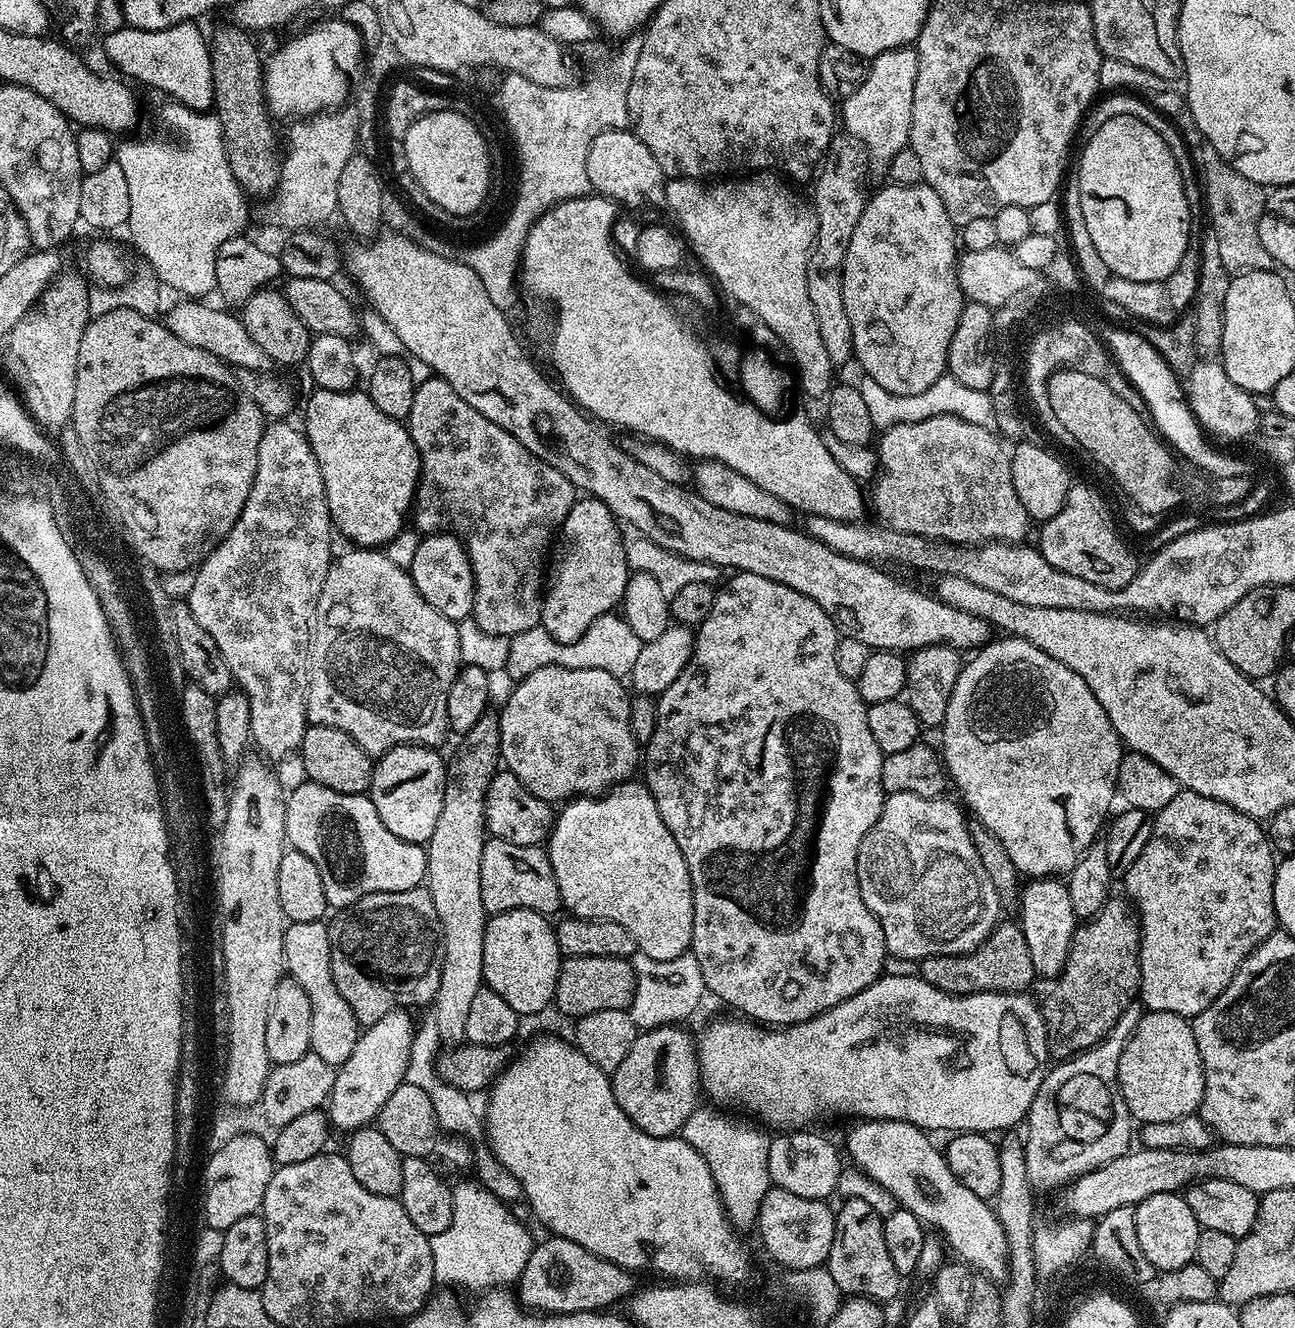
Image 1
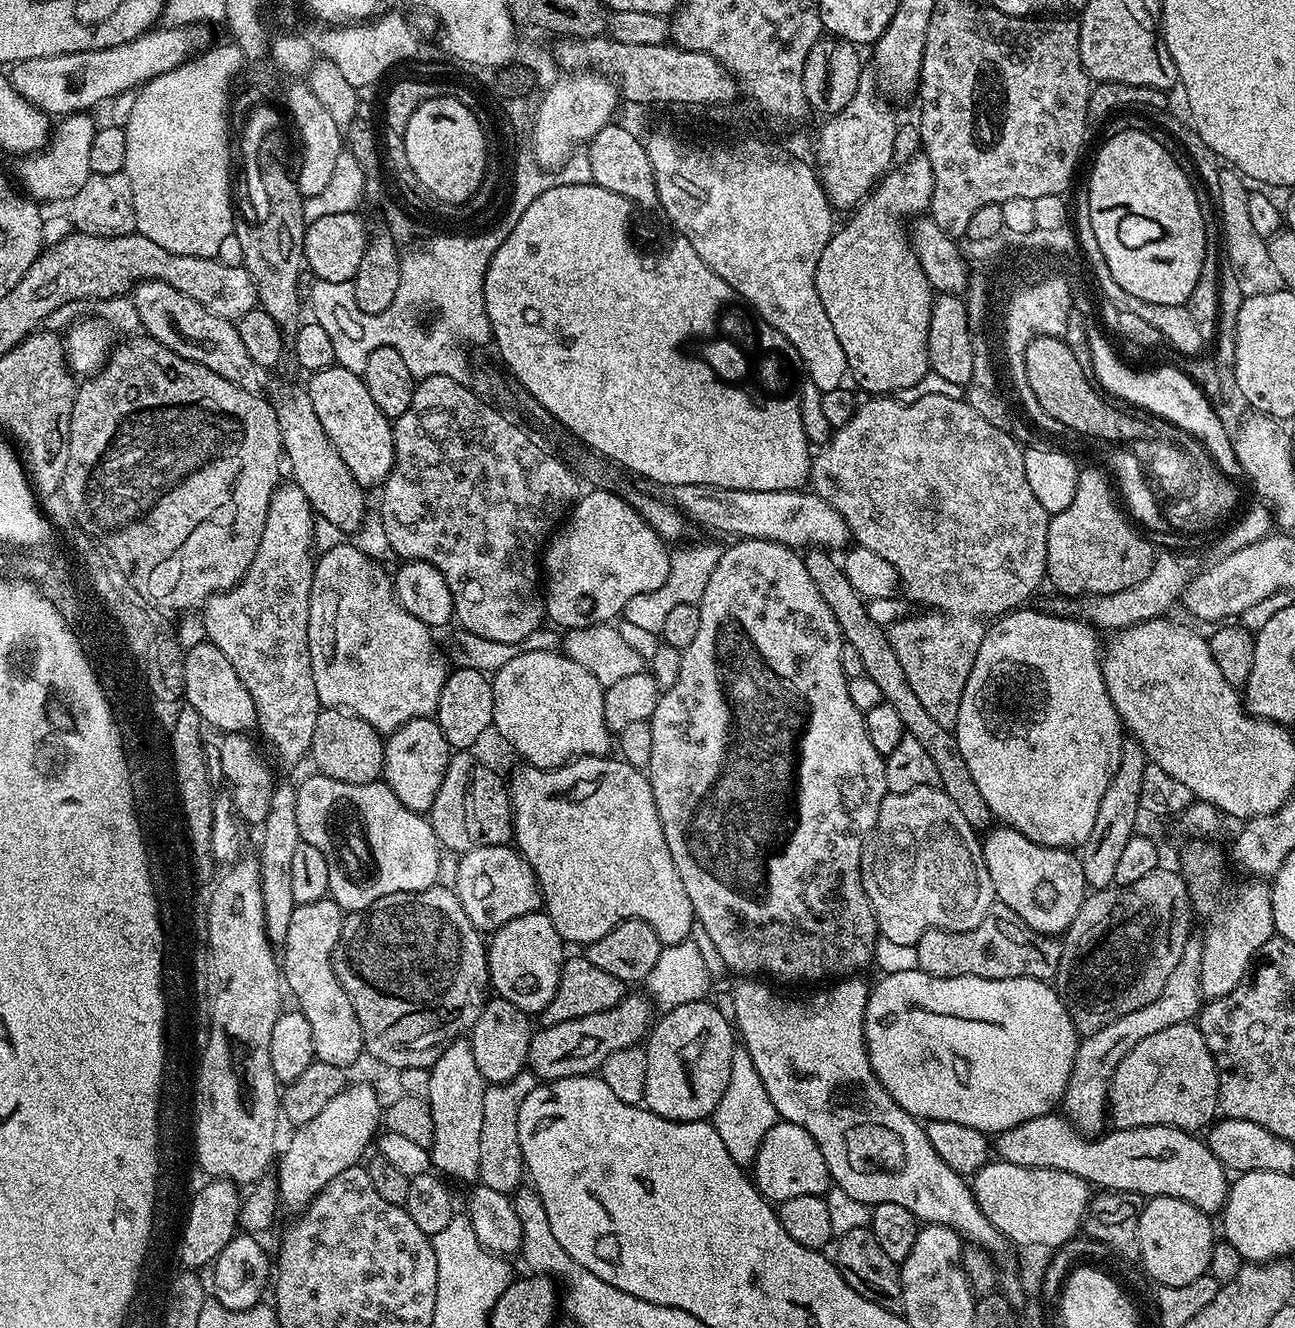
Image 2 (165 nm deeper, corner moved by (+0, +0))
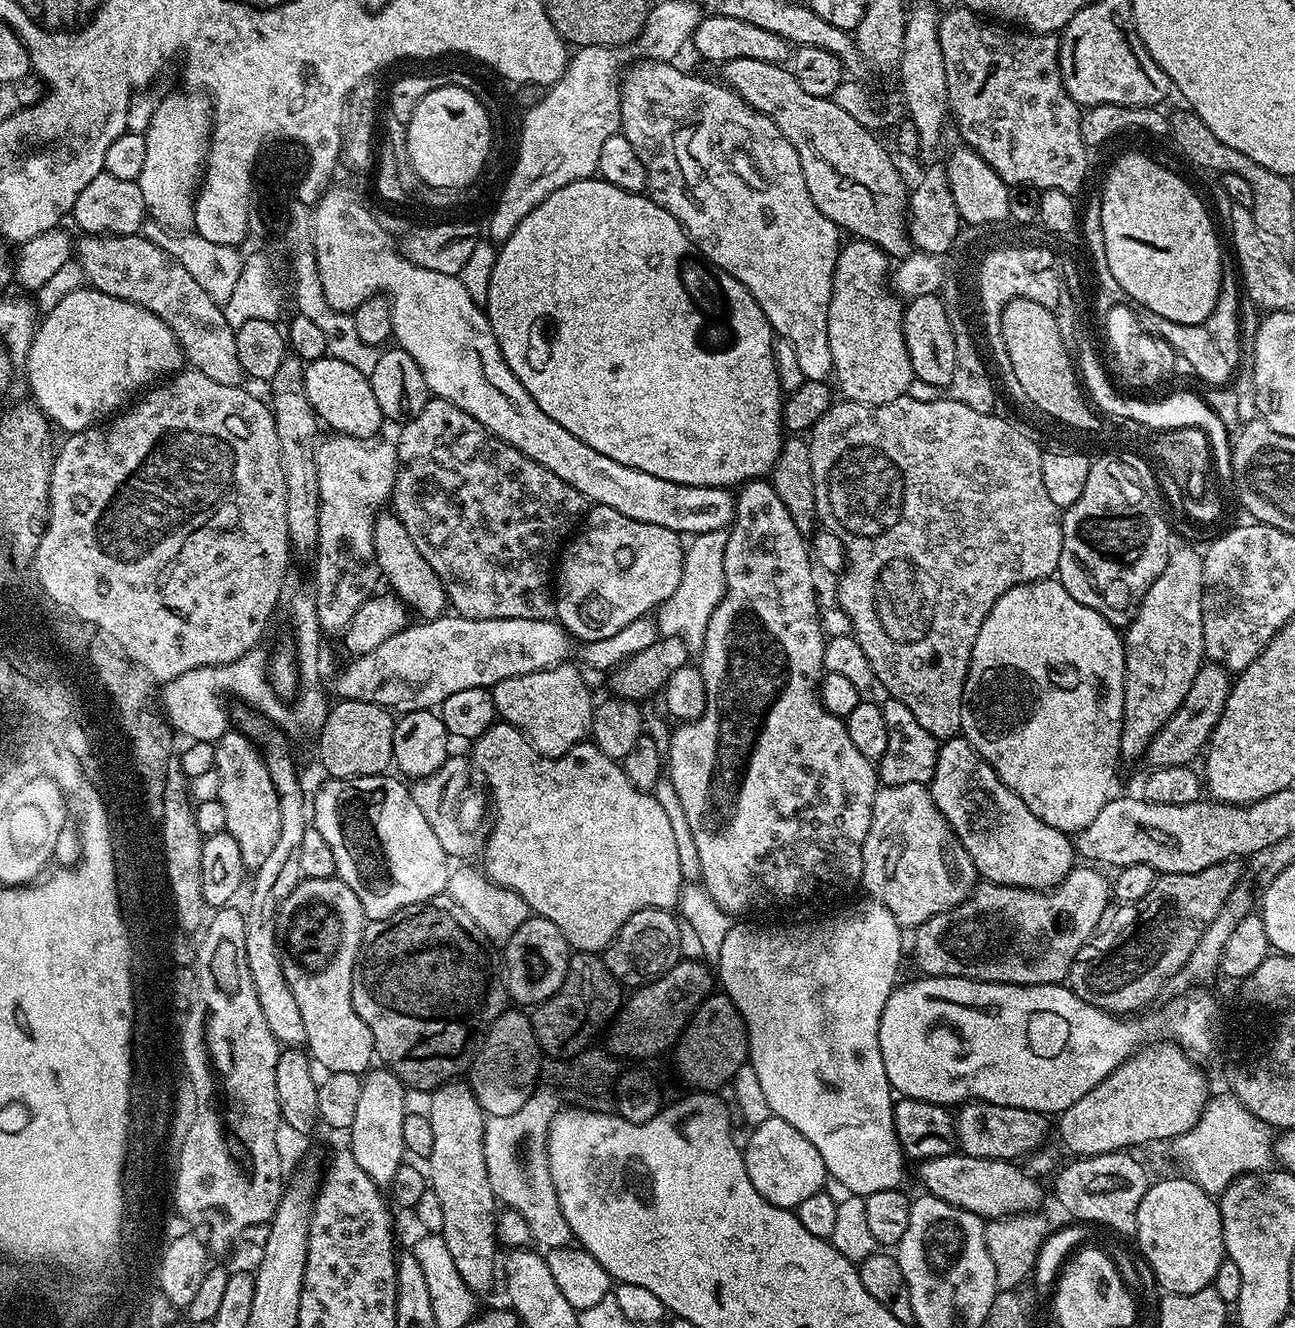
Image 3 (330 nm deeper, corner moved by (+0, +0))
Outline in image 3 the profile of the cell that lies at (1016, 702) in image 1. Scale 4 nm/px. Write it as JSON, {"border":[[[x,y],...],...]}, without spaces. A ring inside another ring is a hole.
{"border":[[[1049,578],[1047,580],[1035,580],[1029,584],[1019,584],[1010,590],[1006,590],[1006,594],[1002,594],[1002,598],[998,598],[998,602],[994,602],[994,606],[990,610],[990,614],[986,614],[986,622],[982,622],[982,626],[978,630],[978,638],[974,642],[974,650],[970,658],[970,666],[968,667],[968,677],[964,683],[964,705],[962,706],[962,722],[960,730],[963,739],[968,741],[970,747],[983,758],[991,768],[998,774],[998,778],[1002,778],[1002,782],[1006,786],[1010,786],[1010,790],[1014,790],[1018,794],[1018,798],[1022,798],[1022,802],[1026,802],[1026,806],[1030,806],[1030,814],[1034,814],[1038,818],[1042,818],[1042,822],[1046,822],[1046,826],[1054,826],[1059,832],[1067,832],[1075,834],[1080,832],[1086,826],[1090,826],[1090,822],[1094,822],[1094,817],[1102,810],[1102,806],[1106,806],[1106,802],[1113,795],[1112,783],[1116,780],[1116,767],[1122,764],[1120,754],[1120,739],[1122,738],[1122,710],[1124,709],[1124,641],[1121,633],[1117,631],[1114,625],[1106,618],[1102,618],[1102,614],[1098,614],[1098,610],[1090,610],[1090,606],[1082,606],[1082,602],[1074,602],[1074,598],[1070,598],[1070,594],[1066,594],[1066,590],[1060,584],[1059,579]]]}

